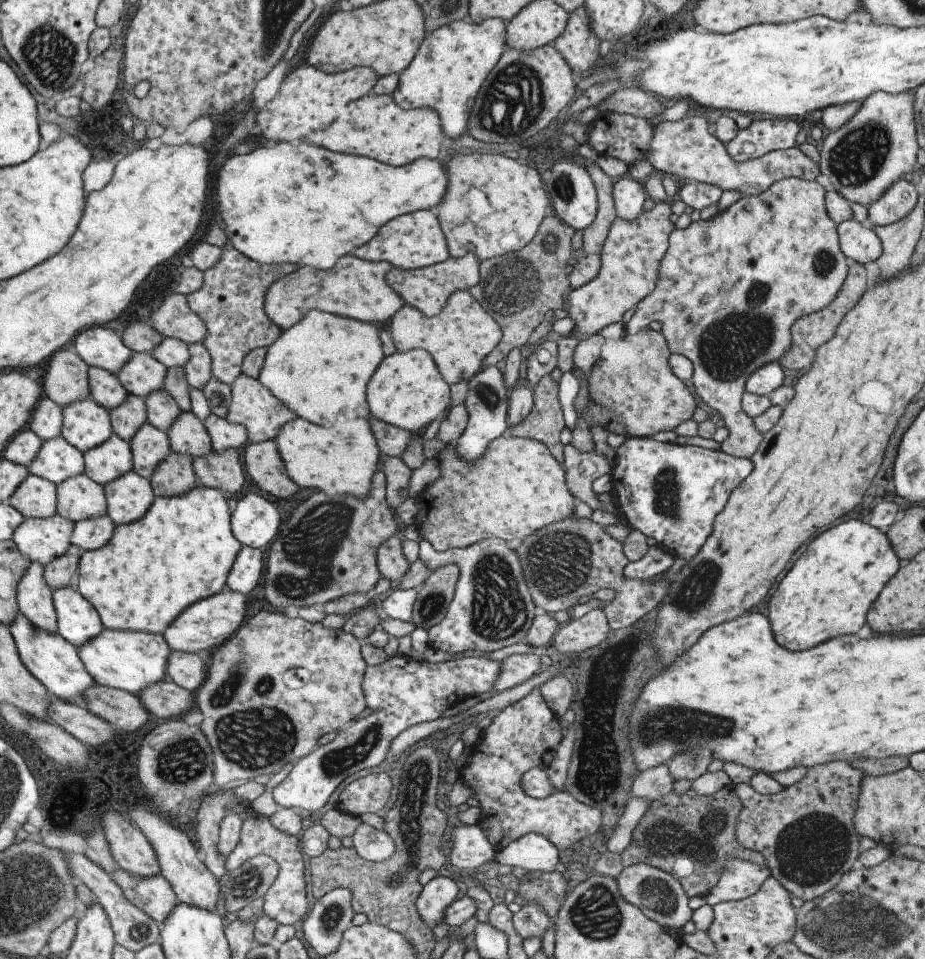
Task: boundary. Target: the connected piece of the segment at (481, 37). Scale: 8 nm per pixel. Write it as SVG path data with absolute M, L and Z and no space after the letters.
M495 17L486 18L477 24L466 19L441 25L422 38L409 66L399 74L399 84L395 74L381 76L375 82L373 92L393 92L391 96L395 104L403 110L432 108L440 118L444 136L451 140L467 134L466 122L477 90L506 48L505 27L505 22Z

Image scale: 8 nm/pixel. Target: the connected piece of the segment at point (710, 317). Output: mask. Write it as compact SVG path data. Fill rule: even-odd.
M789 177L774 182L767 190L753 196L743 195L735 200L729 207L717 213L707 220L699 219L695 223L689 223L684 229L673 229L668 236L668 247L660 261L656 283L651 291L643 300L640 300L635 306L632 317L626 323L625 334L632 335L652 320L661 324L660 333L665 339L670 353L684 356L692 364L691 386L697 394L697 398L717 411L717 417L723 422L723 428L728 435L725 440L720 442L719 448L725 454L732 457L741 457L749 459L751 454L759 446L763 434L752 423L752 418L748 417L740 407L740 400L744 393L744 384L746 378L757 367L769 361L777 361L778 358L788 349L790 345L790 328L796 318L811 314L816 310L821 310L827 306L835 293L841 288L841 283L848 269L845 264L845 257L838 247L838 236L836 233L836 224L828 217L824 205L825 190L816 181L806 181L795 177Z

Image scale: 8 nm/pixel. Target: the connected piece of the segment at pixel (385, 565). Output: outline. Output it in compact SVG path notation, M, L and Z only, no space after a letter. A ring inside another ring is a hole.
M397 536L383 540L376 548L376 567L381 578L400 580L407 570L408 562L401 552L401 541Z

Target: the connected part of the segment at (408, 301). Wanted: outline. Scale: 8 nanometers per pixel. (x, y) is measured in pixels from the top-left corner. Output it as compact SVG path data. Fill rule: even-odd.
M469 250L461 258L447 257L443 262L413 270L391 268L385 274L385 284L391 286L405 305L413 307L426 317L436 315L450 294L456 290L467 291L477 284L479 261Z

